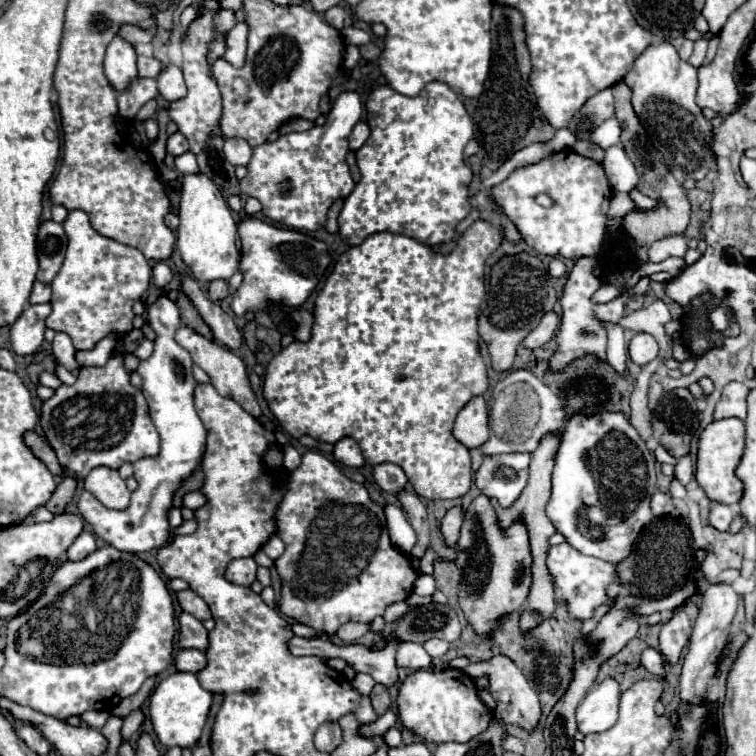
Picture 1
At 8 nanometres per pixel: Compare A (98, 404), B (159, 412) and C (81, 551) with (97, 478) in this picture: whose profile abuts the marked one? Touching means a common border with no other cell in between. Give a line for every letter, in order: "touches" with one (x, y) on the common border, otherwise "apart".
A: touches (100, 466)
B: touches (105, 505)
C: apart

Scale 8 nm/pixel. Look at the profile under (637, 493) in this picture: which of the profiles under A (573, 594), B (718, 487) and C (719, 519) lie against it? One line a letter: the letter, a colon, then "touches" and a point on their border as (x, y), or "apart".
A: touches (590, 555)
B: apart
C: apart

